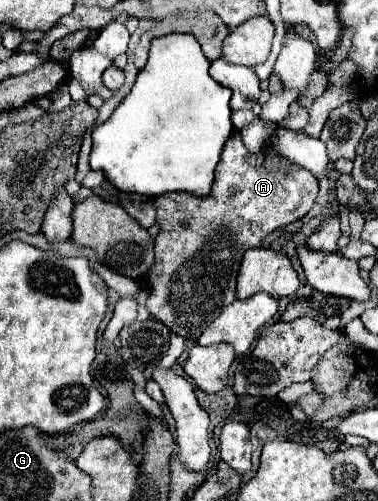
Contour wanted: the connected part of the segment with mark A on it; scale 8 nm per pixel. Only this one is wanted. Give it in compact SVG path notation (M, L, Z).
M233 132L225 142L219 166L215 168L215 182L207 198L195 198L187 192L169 192L155 198L155 226L159 226L159 234L155 238L155 264L147 274L149 314L163 322L173 334L197 340L221 310L235 302L235 278L245 250L259 246L269 232L301 220L311 210L317 192L319 180L311 172L281 158L271 146L267 146L267 152L249 152L241 134Z

